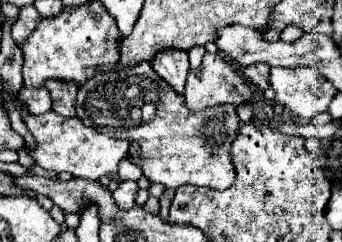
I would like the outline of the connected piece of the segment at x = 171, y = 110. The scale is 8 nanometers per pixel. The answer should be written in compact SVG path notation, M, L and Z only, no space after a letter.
M148 61L112 73L96 73L78 89L76 113L82 123L100 133L138 141L142 159L134 163L142 167L142 173L152 183L162 183L172 189L186 183L228 189L234 183L230 145L240 127L236 109L232 105L218 105L190 111L182 95L168 87Z

